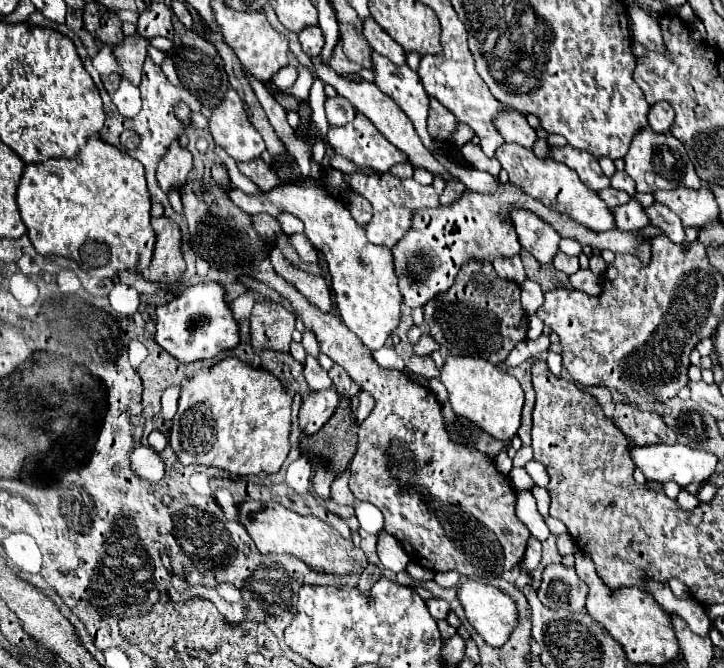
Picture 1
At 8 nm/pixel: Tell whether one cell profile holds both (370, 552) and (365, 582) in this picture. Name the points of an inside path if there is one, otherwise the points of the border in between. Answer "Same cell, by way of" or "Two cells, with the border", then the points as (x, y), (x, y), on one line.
Two cells, with the border (367, 563), (370, 562), (374, 565), (378, 565), (378, 567), (382, 569), (383, 576)

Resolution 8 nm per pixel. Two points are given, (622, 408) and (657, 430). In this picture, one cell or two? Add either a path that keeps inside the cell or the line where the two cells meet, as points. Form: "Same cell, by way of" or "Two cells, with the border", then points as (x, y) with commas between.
Same cell, by way of (626, 409)

